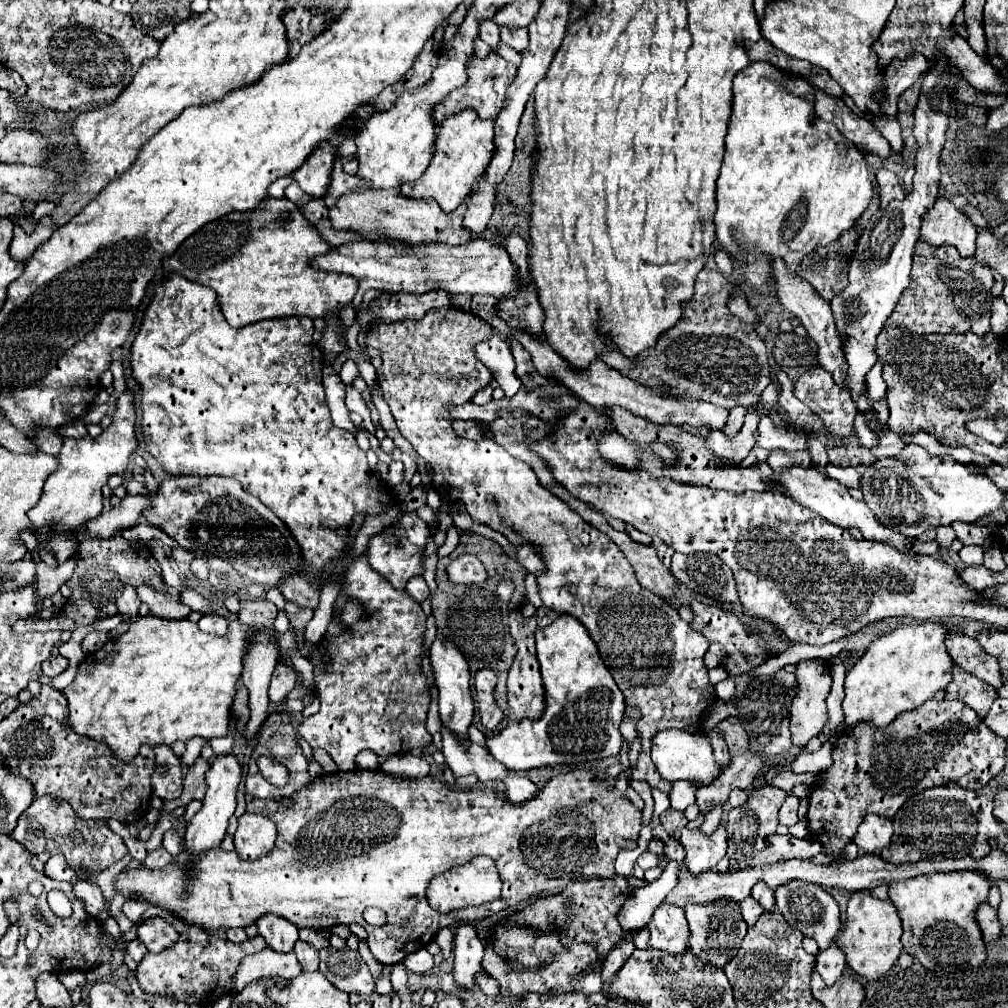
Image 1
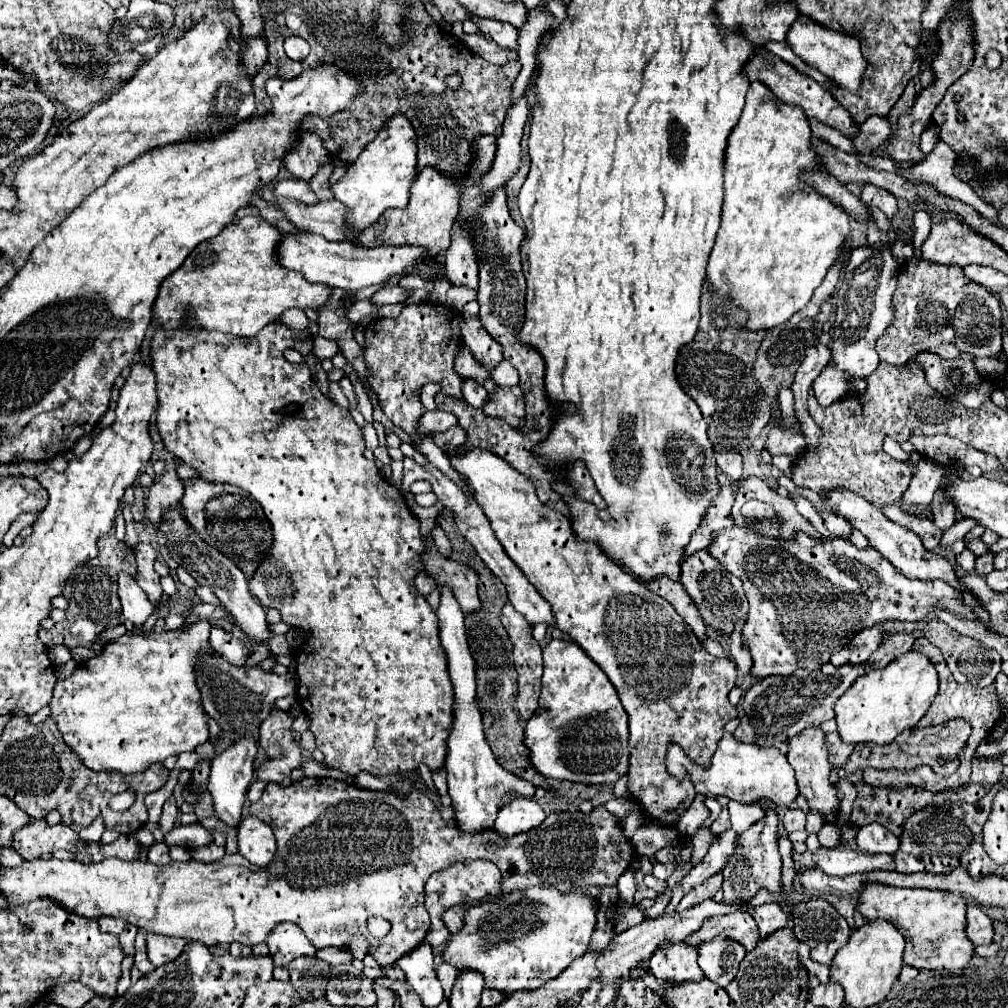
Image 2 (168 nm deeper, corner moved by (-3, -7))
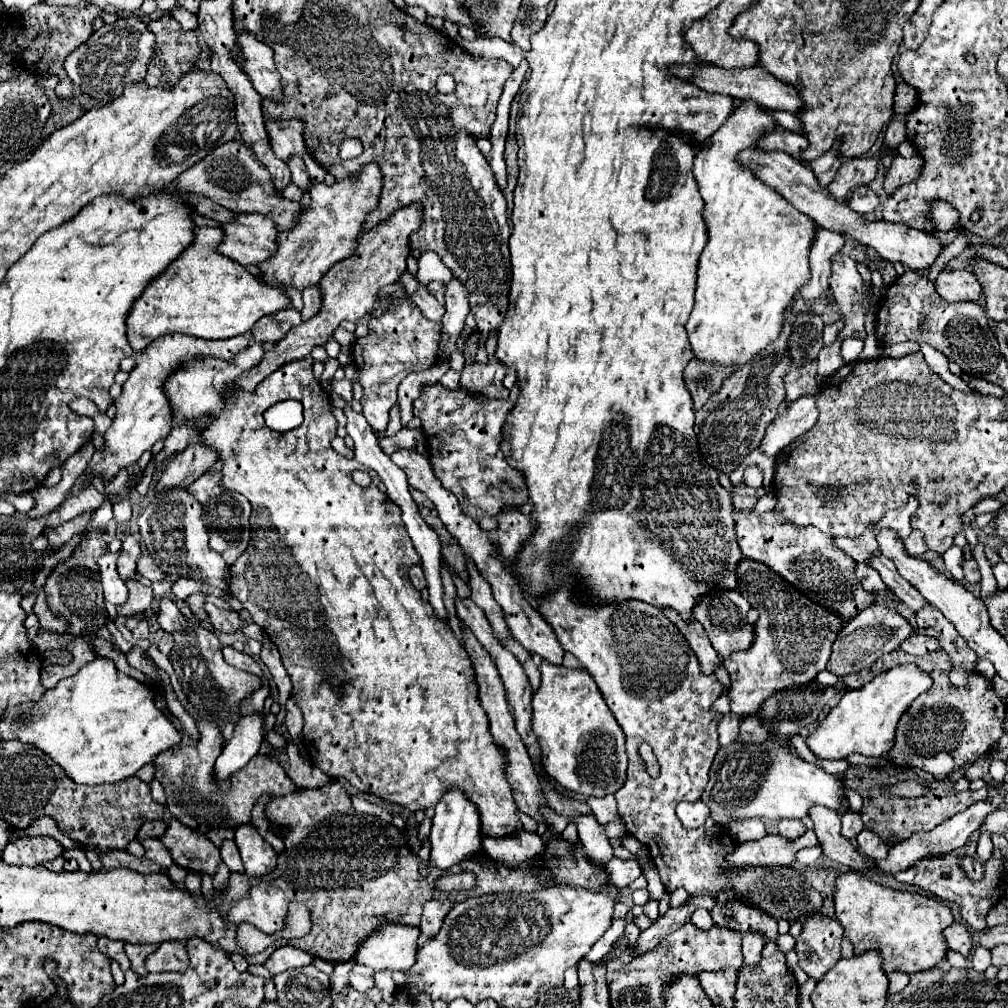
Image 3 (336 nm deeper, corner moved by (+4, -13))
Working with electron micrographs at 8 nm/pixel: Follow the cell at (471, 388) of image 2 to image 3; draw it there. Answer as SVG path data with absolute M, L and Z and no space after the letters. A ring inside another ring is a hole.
M449 370L441 380L439 380L447 390L453 390L453 392L457 392L457 390L461 390L461 384L459 384L459 374L457 372L453 372L453 370Z

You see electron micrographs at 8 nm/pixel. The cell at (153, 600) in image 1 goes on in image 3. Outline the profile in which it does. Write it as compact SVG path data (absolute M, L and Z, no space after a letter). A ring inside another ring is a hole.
M127 536L121 546L121 556L117 560L117 570L123 582L137 580L137 562L141 558L141 544L135 536Z

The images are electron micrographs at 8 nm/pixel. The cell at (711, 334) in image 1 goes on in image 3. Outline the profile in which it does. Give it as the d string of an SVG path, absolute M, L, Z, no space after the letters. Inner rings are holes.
M693 358L687 364L683 372L683 380L687 390L691 392L695 410L699 410L709 400L709 396L719 392L723 380L731 376L731 372L735 372L733 366L723 366L723 364L715 364L699 358Z

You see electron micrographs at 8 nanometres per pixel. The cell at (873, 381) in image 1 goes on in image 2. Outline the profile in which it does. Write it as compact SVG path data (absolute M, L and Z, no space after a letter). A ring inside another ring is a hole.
M912 258L912 260L908 260L908 262L902 266L902 270L898 272L898 286L896 286L896 290L894 290L894 318L892 318L890 326L886 328L886 334L882 334L882 338L878 338L876 350L878 350L878 356L880 356L884 362L894 364L894 366L904 364L906 360L909 360L921 351L934 352L934 354L938 354L938 356L942 356L942 358L958 358L962 352L968 352L968 354L972 354L972 356L976 356L976 358L982 358L982 356L988 356L988 358L996 356L996 358L998 358L998 356L1002 354L1002 308L1000 308L1000 302L998 302L998 298L996 298L994 294L986 292L986 288L982 288L982 286L978 286L978 284L974 284L974 282L968 282L968 280L964 278L960 266L942 266L942 264L936 264L936 262L924 260L924 258L922 258L922 260L914 260L914 258Z

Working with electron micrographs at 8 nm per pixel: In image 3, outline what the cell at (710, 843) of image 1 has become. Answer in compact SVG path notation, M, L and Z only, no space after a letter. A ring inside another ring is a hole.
M697 896L697 898L689 898L679 908L669 908L647 930L643 930L643 934L637 940L639 952L653 950L665 936L669 936L671 932L675 932L677 928L681 928L683 924L687 924L691 920L691 912L695 912L699 906L711 910L715 906L715 898L713 896L707 896L707 898Z

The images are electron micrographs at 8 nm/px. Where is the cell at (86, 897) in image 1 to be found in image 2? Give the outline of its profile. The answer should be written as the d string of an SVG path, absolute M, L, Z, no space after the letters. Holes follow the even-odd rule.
M100 918L98 920L98 924L100 924L100 930L102 932L108 932L108 934L114 934L114 936L120 936L120 932L124 930L124 926L126 926L126 922L122 922L120 918Z

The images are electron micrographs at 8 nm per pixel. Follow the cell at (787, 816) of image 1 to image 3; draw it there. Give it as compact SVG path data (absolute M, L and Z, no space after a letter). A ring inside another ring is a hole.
M781 820L777 824L777 832L787 840L797 840L805 832L805 826L801 824L801 820Z

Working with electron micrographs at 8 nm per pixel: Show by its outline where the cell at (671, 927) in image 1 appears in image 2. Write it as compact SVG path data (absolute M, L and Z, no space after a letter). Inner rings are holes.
M680 944L658 950L650 958L650 972L656 980L674 986L678 982L698 982L704 978L698 962L698 950Z

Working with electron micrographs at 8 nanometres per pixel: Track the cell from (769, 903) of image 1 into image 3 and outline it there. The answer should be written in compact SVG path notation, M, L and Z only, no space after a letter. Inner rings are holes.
M749 930L747 934L743 934L743 958L745 958L745 964L757 964L761 960L763 946L765 946L763 932Z

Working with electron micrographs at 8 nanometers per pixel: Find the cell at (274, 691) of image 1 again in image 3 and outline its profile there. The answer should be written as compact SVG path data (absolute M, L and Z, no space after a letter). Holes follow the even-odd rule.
M163 598L159 602L159 612L157 612L157 622L165 632L171 632L175 638L175 646L169 654L171 664L179 676L179 682L189 698L189 704L205 718L213 720L221 730L225 728L227 722L237 724L241 720L241 712L239 712L239 704L249 698L255 690L259 690L263 686L261 678L243 670L237 670L233 666L229 666L223 660L221 654L221 646L217 636L213 634L213 630L197 626L193 622L189 622L179 608L175 606L175 602Z

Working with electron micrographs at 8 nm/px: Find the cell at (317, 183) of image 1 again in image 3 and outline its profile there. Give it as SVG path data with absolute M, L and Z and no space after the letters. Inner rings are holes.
M265 120L265 128L271 140L271 148L275 156L283 162L289 162L291 156L307 154L307 144L305 144L305 122L303 120Z

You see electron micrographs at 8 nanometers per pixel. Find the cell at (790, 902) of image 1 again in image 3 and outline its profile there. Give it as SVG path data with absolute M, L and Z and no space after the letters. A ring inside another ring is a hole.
M813 914L805 920L801 934L797 936L795 952L799 966L815 980L821 980L835 962L841 958L843 926L823 914Z

